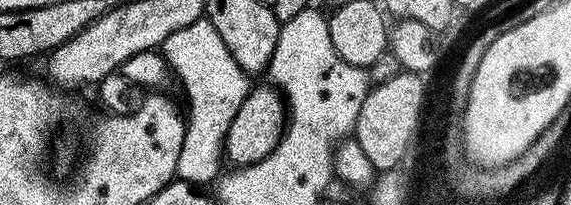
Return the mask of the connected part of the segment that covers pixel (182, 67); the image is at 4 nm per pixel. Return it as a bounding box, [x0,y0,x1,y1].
[163,16,246,186]

